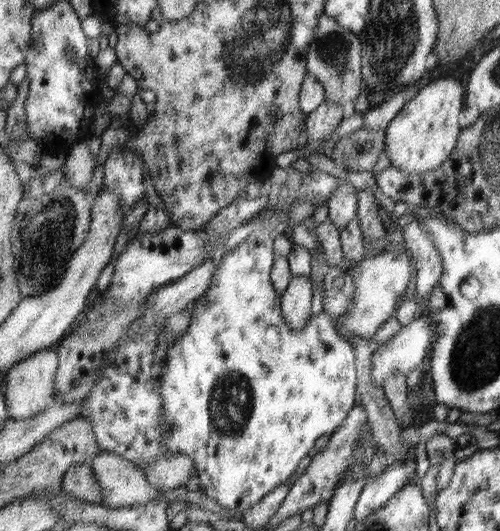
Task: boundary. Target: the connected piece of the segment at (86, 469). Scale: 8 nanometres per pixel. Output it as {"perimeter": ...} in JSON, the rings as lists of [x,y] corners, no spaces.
{"perimeter":[[[78,463],[68,469],[62,483],[63,492],[82,502],[103,504],[102,486],[98,484],[91,463]]]}

